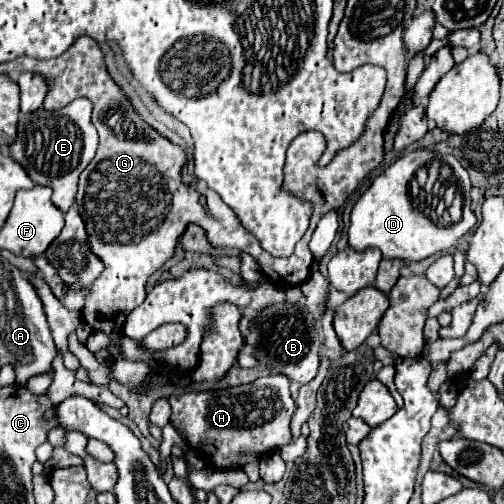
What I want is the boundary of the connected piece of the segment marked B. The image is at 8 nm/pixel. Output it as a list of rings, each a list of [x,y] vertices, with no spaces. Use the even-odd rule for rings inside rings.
[[[298,301],[296,305],[292,303],[280,303],[280,305],[270,305],[256,317],[256,321],[250,321],[250,333],[246,337],[246,345],[254,349],[254,357],[258,359],[262,369],[270,369],[272,373],[282,373],[290,381],[298,383],[310,383],[320,367],[320,349],[324,345],[322,333],[318,329],[316,317],[304,309],[304,303]],[[268,347],[272,349],[272,355],[268,357]]]

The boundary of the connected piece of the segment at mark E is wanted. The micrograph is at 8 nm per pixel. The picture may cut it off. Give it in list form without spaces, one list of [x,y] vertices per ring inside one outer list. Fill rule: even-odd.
[[[76,99],[58,111],[46,111],[40,107],[34,113],[20,115],[16,141],[10,145],[12,157],[24,167],[30,179],[54,189],[52,201],[62,213],[66,213],[76,201],[78,177],[98,149],[98,133],[90,121],[90,113],[92,103],[88,99]]]

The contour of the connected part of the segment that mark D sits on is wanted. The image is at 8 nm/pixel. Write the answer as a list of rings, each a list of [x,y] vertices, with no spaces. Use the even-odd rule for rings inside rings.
[[[410,151],[404,153],[396,163],[392,163],[384,173],[380,173],[372,185],[366,189],[366,193],[356,201],[350,217],[350,229],[348,229],[348,243],[356,251],[364,251],[368,247],[378,247],[384,255],[384,259],[402,259],[406,263],[410,261],[422,261],[436,253],[446,253],[460,245],[460,239],[476,225],[476,215],[470,209],[468,197],[462,203],[462,217],[460,221],[454,221],[448,227],[440,227],[434,219],[434,205],[420,205],[414,207],[410,197],[410,183],[416,177],[416,171],[434,161],[432,151]]]

